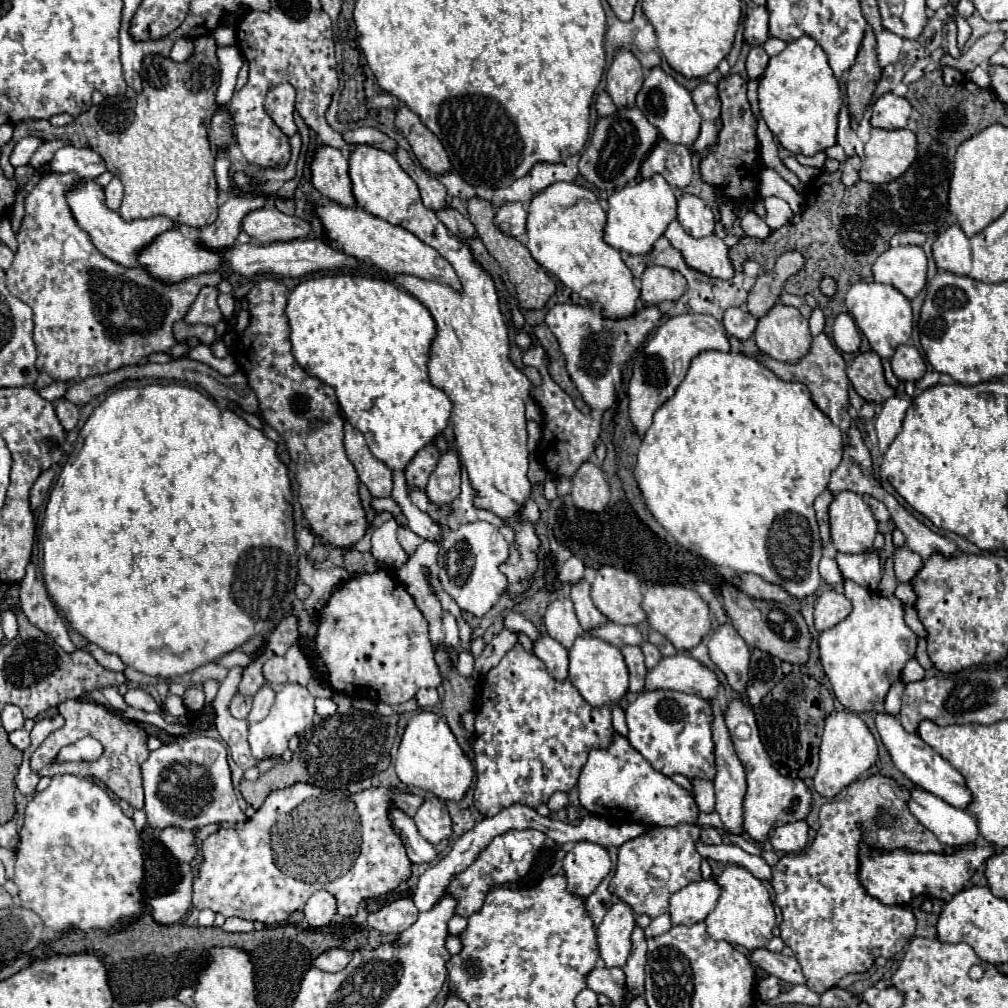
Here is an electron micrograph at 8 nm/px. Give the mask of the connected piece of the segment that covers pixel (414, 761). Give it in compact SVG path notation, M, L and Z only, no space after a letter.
M422 710L404 730L396 756L396 774L408 788L420 788L442 800L462 800L472 784L474 764L460 748L446 720L430 710Z

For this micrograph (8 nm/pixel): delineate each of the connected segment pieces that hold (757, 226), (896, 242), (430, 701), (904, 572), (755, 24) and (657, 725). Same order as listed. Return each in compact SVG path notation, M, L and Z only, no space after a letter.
M748 210L746 214L744 214L744 218L742 218L742 228L744 228L744 234L746 236L752 236L752 238L768 238L770 236L770 226L756 214L756 212L752 212L752 210Z
M906 230L906 232L900 232L892 238L890 246L900 246L900 244L924 244L926 236L922 232L914 232L914 230Z
M418 690L416 694L416 700L422 708L430 708L438 702L438 692L436 690Z
M906 546L894 552L894 572L898 582L910 582L920 568L922 568L922 558L916 552L908 550Z
M762 6L752 8L752 12L744 18L744 40L750 46L764 44L770 38L768 34L768 12Z
M674 690L640 692L626 710L628 740L630 744L652 764L654 770L672 776L684 774L688 778L712 780L714 766L714 742L710 734L710 704L700 696L682 694Z

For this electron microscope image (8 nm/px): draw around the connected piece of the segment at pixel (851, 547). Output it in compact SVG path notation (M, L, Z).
M844 490L830 504L830 530L838 552L860 554L872 546L878 522L860 494Z

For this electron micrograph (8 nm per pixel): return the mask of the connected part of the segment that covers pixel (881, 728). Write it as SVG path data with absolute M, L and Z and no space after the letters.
M878 712L878 716L876 716L876 728L878 728L878 734L880 734L886 750L892 756L892 762L896 764L896 768L908 780L912 780L920 788L932 792L934 796L942 798L944 802L948 802L954 808L966 810L970 806L970 802L974 798L972 798L970 788L966 786L966 780L962 778L962 774L950 762L946 762L938 752L934 752L926 742L922 742L922 738L918 738L916 734L908 734L902 728L902 724L900 724L900 720L896 716L890 716L886 712Z

